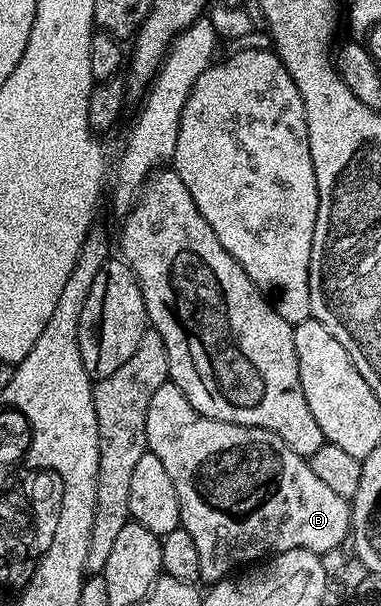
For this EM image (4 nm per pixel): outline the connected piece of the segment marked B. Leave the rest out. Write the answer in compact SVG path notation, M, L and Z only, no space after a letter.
M165 383L162 387L158 387L158 391L154 391L154 395L150 399L149 410L146 411L145 435L148 440L147 452L158 455L158 459L162 459L162 467L166 467L166 472L170 474L170 479L174 482L174 491L178 491L180 524L186 531L190 531L190 536L193 537L194 543L198 547L200 581L203 584L206 583L205 586L211 587L217 581L231 578L233 574L240 571L235 571L235 569L240 569L243 565L250 564L251 561L263 562L277 553L285 553L291 549L305 549L311 553L322 554L331 549L341 548L345 544L343 541L346 541L350 533L349 498L330 491L330 487L326 487L326 483L322 483L322 479L318 479L318 475L314 475L314 471L310 471L307 460L298 456L294 451L290 451L290 447L286 447L286 443L282 443L282 439L278 439L278 435L253 425L235 425L204 417L194 407L190 407L184 392L171 383Z

